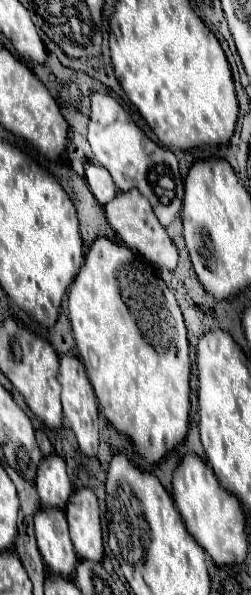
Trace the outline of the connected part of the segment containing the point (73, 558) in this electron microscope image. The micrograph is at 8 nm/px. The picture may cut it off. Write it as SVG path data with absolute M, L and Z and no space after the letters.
M39 507L35 513L35 535L47 569L55 575L71 579L79 559L69 539L69 529L63 509Z

